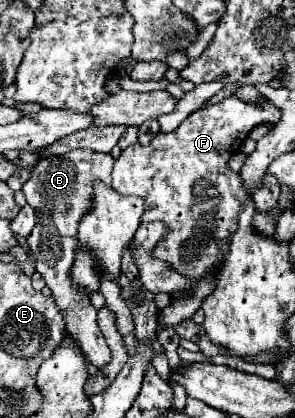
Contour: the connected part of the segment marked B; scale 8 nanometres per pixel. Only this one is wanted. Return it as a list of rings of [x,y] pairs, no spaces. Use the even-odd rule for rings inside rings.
[[[74,150],[70,154],[70,160],[68,158],[40,160],[30,180],[22,186],[22,192],[28,204],[36,210],[36,226],[28,236],[28,246],[36,256],[36,270],[42,274],[42,278],[46,280],[46,286],[52,290],[52,296],[64,316],[68,332],[78,340],[82,352],[98,370],[110,362],[112,352],[96,324],[96,308],[92,305],[89,294],[86,290],[78,289],[77,286],[77,289],[72,289],[70,268],[76,256],[76,246],[78,246],[76,234],[78,234],[80,218],[84,218],[84,214],[92,210],[94,184],[104,182],[106,186],[110,186],[112,166],[114,166],[112,154]]]

